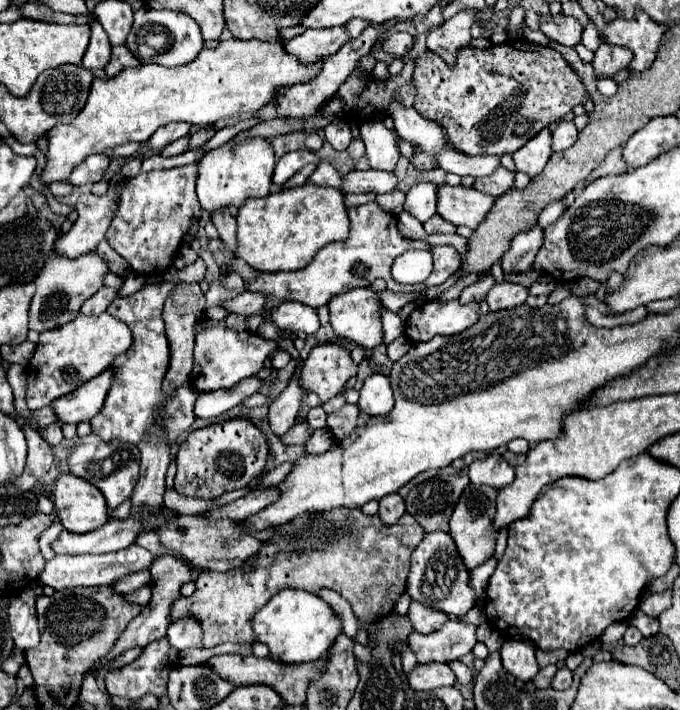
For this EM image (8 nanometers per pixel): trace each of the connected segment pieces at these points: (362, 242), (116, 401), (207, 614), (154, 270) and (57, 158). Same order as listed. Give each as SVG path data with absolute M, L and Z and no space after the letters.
M367 202L363 206L349 208L347 216L349 216L349 236L347 236L347 240L325 244L323 250L319 250L315 254L315 258L303 270L297 270L297 272L273 272L273 274L271 272L259 272L259 276L255 280L245 282L245 290L261 292L261 294L267 296L267 302L261 308L261 312L247 318L247 332L257 332L259 324L269 318L267 312L275 310L283 302L303 302L303 304L307 304L311 308L319 308L319 306L327 304L331 296L335 296L339 292L347 292L351 288L369 286L375 278L383 278L387 282L387 290L391 290L391 292L407 292L407 286L395 282L393 276L391 276L393 260L397 256L401 256L403 252L407 252L407 250L429 248L433 252L433 272L425 282L417 284L417 290L425 290L429 286L441 284L451 274L455 274L459 270L461 256L453 246L431 246L425 240L403 238L399 234L399 230L397 230L395 216L387 214L375 202Z
M149 282L131 296L115 298L107 308L111 316L123 320L133 332L133 344L129 352L119 354L109 366L113 378L111 378L111 388L107 392L107 400L103 402L99 414L91 418L93 434L101 436L107 442L121 438L125 442L139 444L143 434L151 430L157 414L157 406L165 398L161 390L161 380L169 364L169 342L167 342L165 322L161 318L161 312L163 312L165 298L173 290L173 286L175 284L171 282Z
M337 508L331 512L299 516L291 524L275 528L275 536L267 540L261 552L249 558L243 566L231 572L209 572L207 570L199 574L193 596L175 598L169 618L179 620L183 616L195 616L195 620L203 624L203 646L205 648L213 648L223 642L249 642L251 644L255 642L255 634L251 630L251 616L263 604L267 604L271 596L275 596L277 592L285 588L301 588L311 594L319 594L321 588L331 588L351 602L353 612L361 622L365 624L369 620L379 622L381 618L393 612L397 598L405 592L411 552L423 540L423 536L425 536L423 528L415 522L415 518L411 518L411 514L405 514L393 526L383 526L379 516L367 516L359 508L353 508L353 510Z
M197 164L139 172L133 180L123 180L123 188L117 196L117 210L107 230L107 242L137 274L161 276L169 270L191 220L201 216L195 180Z
M223 40L217 48L203 48L199 56L183 66L159 66L159 64L139 64L135 68L125 68L111 80L93 80L89 100L85 108L79 112L79 116L63 126L55 126L49 134L49 152L47 152L47 166L39 180L51 184L65 180L71 170L81 164L89 154L103 152L105 148L115 148L117 144L127 142L143 142L149 140L149 136L169 124L169 122L189 122L197 126L211 126L217 120L231 118L231 116L243 116L249 112L257 112L261 106L269 104L279 90L301 84L305 80L311 80L319 74L323 60L315 60L311 64L303 64L299 58L291 56L283 48L283 40L275 42L263 42L263 40Z

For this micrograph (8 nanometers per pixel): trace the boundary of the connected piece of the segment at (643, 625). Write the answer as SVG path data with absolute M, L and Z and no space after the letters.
M635 610L631 614L631 620L629 620L643 636L653 636L659 632L659 620L657 618L649 618L645 616L641 610Z

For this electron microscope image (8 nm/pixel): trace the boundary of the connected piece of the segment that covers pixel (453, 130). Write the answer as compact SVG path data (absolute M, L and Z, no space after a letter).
M509 40L485 50L467 46L459 52L453 66L449 66L439 54L427 50L421 58L415 60L413 76L413 84L417 86L415 110L423 118L439 122L449 144L467 156L513 154L525 146L541 128L547 128L549 124L565 118L573 106L581 104L587 96L587 90L583 88L579 76L571 70L571 66L557 50L549 46L537 46L527 40Z

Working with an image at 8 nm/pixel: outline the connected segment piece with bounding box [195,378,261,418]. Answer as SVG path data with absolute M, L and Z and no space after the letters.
M247 378L235 384L233 388L219 390L219 392L203 392L199 394L199 400L195 402L195 416L197 418L215 418L229 408L241 404L245 398L255 394L261 386L259 378Z

